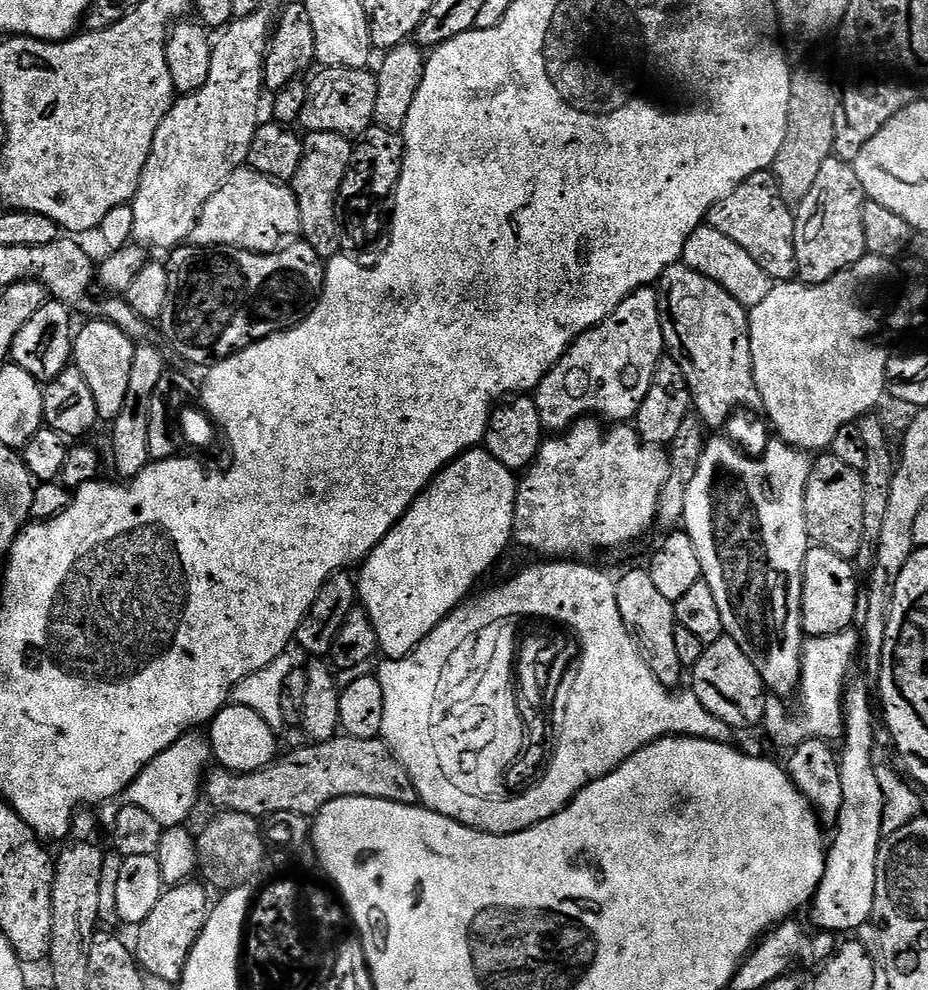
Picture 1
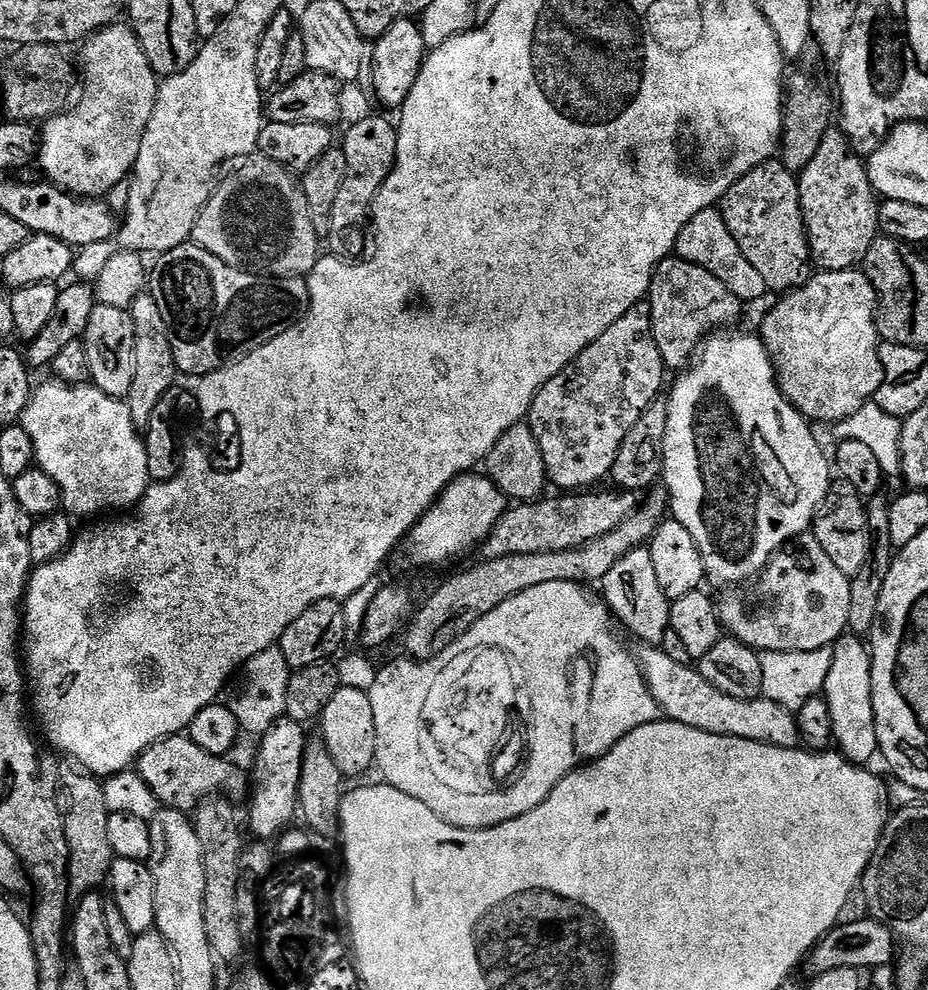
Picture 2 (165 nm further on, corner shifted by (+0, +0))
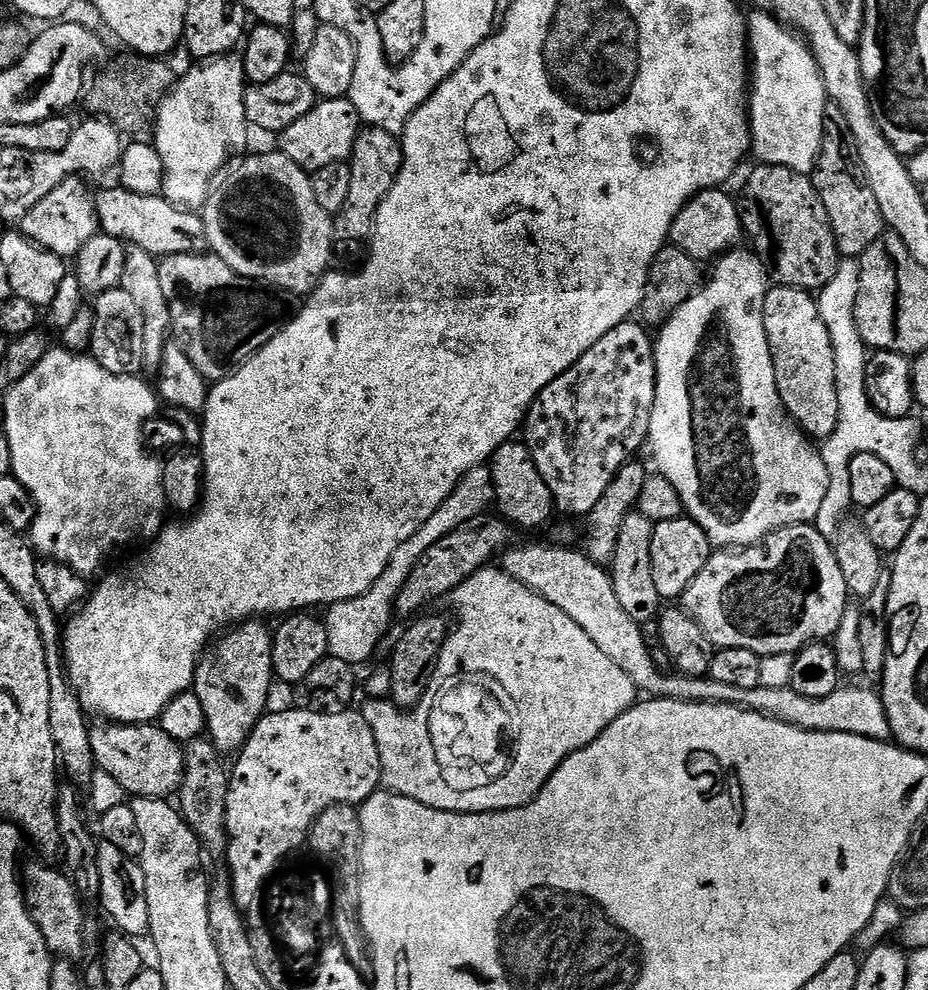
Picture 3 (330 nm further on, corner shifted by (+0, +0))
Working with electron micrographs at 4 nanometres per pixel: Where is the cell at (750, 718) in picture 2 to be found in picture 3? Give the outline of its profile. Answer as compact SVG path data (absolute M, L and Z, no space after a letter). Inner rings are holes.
M524 544L521 548L513 546L503 553L502 571L510 578L517 580L522 586L526 586L531 592L536 592L542 598L546 598L546 602L558 606L558 610L562 610L562 614L574 618L574 622L578 622L578 626L582 626L582 630L586 630L586 634L590 634L594 646L598 646L598 650L602 650L602 654L606 654L606 658L610 658L610 662L618 665L632 679L634 686L641 693L648 692L644 694L661 700L689 700L699 704L733 704L739 708L748 708L752 712L781 720L790 726L798 726L802 730L810 730L811 732L858 734L871 740L883 741L887 741L892 736L890 718L886 718L884 697L879 691L871 692L868 688L841 686L834 690L834 694L826 694L826 698L806 698L806 694L798 694L798 690L794 690L790 686L775 689L760 685L759 688L754 690L738 690L738 686L725 686L723 682L703 676L682 676L679 674L667 676L656 665L656 660L652 657L652 652L648 649L643 634L640 633L641 625L634 618L630 618L630 614L626 614L626 610L622 610L622 606L618 603L618 594L614 594L611 575L601 565L595 564L583 551L575 552L577 550L575 547L551 547L547 548L544 544Z

